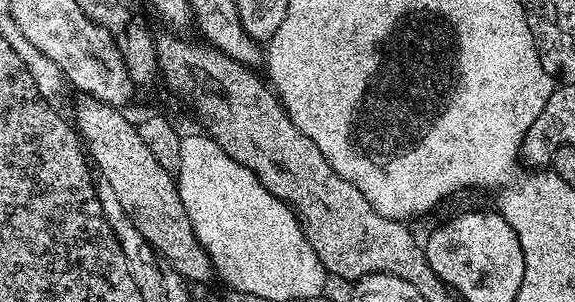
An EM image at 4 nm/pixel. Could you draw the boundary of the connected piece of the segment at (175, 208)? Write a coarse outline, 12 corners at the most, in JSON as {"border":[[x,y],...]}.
{"border":[[79,99],[96,174],[157,255],[190,284],[213,262],[137,123]]}

